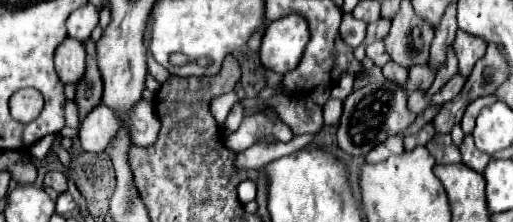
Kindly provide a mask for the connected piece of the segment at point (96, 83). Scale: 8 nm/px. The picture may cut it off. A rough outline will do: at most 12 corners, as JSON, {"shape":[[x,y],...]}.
{"shape":[[87,40],[87,72],[75,102],[85,118],[101,102],[103,80],[95,42]]}

